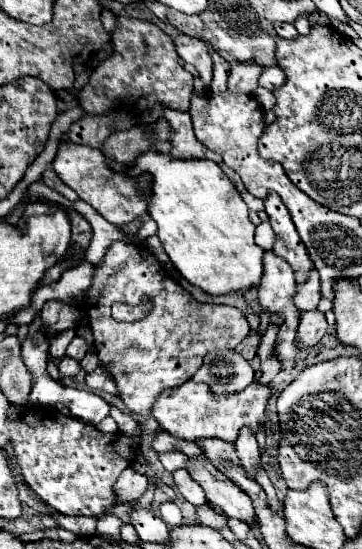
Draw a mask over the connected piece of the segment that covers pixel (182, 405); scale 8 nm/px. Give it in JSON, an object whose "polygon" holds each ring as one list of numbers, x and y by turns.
{"polygon":[[188,380,182,386,162,390,152,408,152,416,156,418,162,430,182,440,198,442,202,438,218,438,224,442,236,442,238,432,242,428,250,428,252,434,258,434,264,428,268,398,270,386,258,380,254,380,248,388,240,390,240,394,226,394,226,398,218,398,208,384]]}

